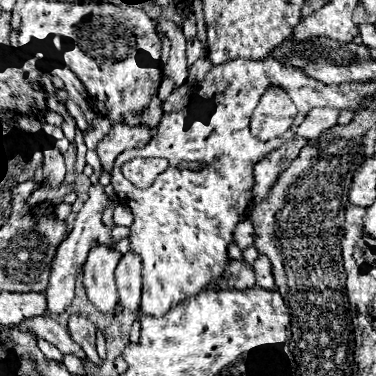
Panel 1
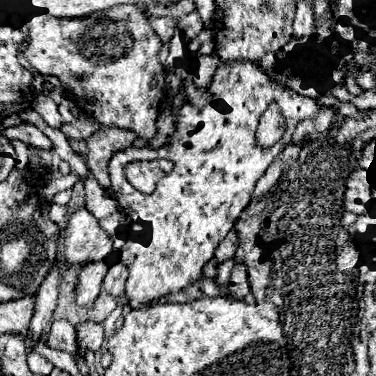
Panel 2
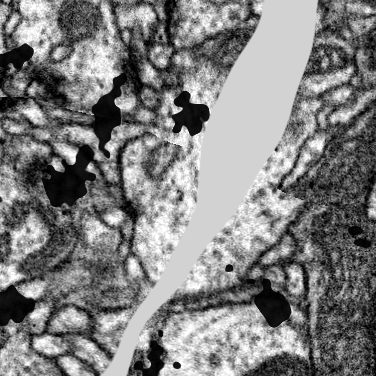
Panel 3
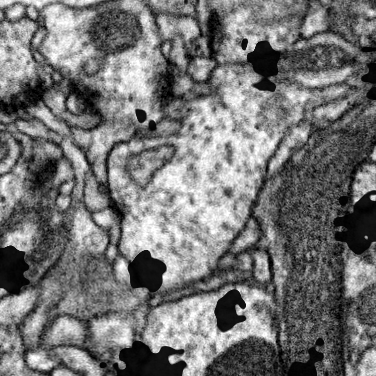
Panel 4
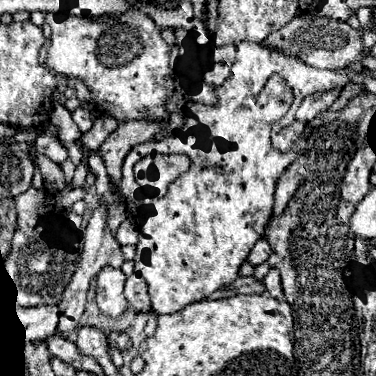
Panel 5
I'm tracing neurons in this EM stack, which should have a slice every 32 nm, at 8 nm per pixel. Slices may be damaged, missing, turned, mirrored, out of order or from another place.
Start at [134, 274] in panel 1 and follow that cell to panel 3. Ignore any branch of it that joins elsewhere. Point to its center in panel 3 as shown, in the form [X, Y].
[134, 267]

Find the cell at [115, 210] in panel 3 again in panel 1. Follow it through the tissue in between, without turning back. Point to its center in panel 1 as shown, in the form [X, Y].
[123, 215]

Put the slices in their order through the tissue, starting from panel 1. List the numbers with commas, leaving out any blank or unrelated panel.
1, 5, 2, 4, 3

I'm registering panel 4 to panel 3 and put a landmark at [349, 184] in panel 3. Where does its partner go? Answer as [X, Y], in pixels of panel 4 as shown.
[331, 173]

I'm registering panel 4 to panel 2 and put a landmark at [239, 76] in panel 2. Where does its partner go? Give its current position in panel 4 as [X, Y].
[237, 74]

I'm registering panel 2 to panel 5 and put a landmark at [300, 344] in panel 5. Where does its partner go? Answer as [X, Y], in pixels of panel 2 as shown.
[292, 321]

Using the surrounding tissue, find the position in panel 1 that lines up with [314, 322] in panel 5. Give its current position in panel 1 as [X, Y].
[307, 313]

